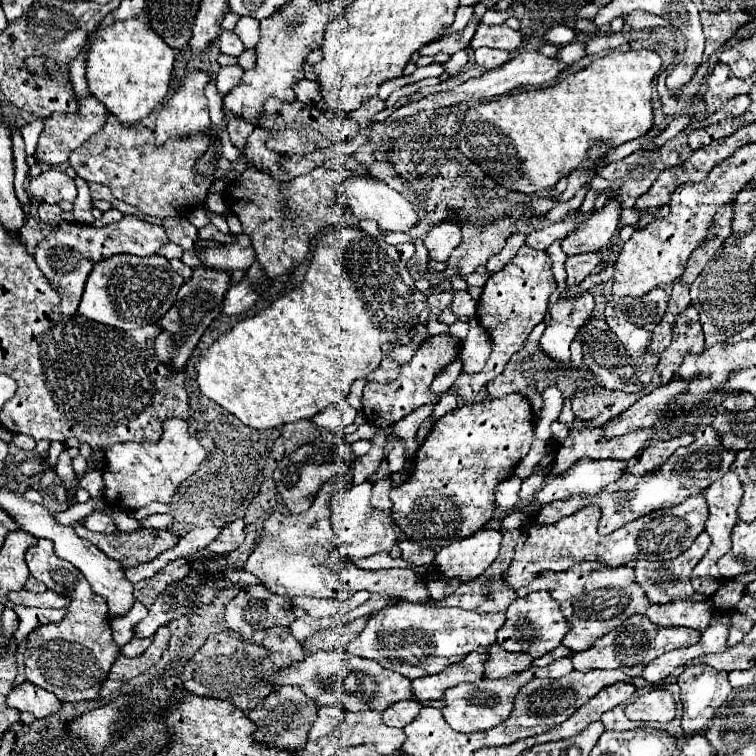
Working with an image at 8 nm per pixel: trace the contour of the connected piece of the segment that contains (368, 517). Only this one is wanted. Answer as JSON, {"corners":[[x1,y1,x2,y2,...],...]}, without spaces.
{"corners":[[365,481,361,485,355,485,349,491,340,490,330,504,332,529,343,541,347,555,351,559,363,559,363,557,371,557,379,551,389,551,397,543,397,531,395,531,391,517,383,511,371,509,369,497,371,497,371,483]]}

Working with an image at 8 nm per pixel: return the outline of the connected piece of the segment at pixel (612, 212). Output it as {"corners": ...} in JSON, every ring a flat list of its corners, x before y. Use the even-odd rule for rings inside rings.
{"corners":[[609,199,575,233,571,233,567,239,561,241,561,248,567,256,601,251,617,229,619,229,619,203,615,199]]}

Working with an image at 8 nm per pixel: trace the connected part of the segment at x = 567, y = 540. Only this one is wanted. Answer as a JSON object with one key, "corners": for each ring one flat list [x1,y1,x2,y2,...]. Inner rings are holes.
{"corners":[[695,495,683,501,681,505,651,511,629,525,613,531,611,535,600,535,598,523,601,517,601,509,596,505,587,506,571,517,563,517,551,525,539,525,539,523,527,523,521,531,521,537,515,547,515,555,507,571,501,575,509,589,521,589,527,583,531,583,539,571,551,569,551,571,567,571,571,565,579,561,599,561,609,567,617,565,629,565,637,559,647,561,669,561,679,557,683,551,691,547,695,537,705,529,705,521,709,515,709,507,705,501,705,495],[590,520,594,520,594,529],[581,531,581,533,579,533]]}

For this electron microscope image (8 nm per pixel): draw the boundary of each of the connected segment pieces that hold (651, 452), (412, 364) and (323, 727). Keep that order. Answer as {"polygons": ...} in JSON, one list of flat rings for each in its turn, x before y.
{"polygons":[[[681,435,669,441,653,441,643,453,637,465,633,465,629,469,629,473,633,475,643,475,643,473,651,473,655,469,659,469,659,465,663,465,663,461,667,461,679,447,687,447,691,445,693,435]],[[435,335,435,337,429,337,419,347,419,351,415,353,415,357,401,367,399,379,395,379,389,385,367,383,365,389,363,389,363,413,365,413,367,423,371,423,375,427,391,427,393,423,397,423,399,419,403,419,405,415,409,415,417,407,427,405,427,403,433,403,435,397,429,391,431,381,449,363,453,363,457,359,459,351,461,351,461,341,457,337,453,337,453,335]],[[325,705,325,707,319,707,317,721,311,727,311,731,309,731,309,739,317,741,319,737,325,737,331,731,335,731,339,727,341,717,343,717,343,707,341,705]]]}

